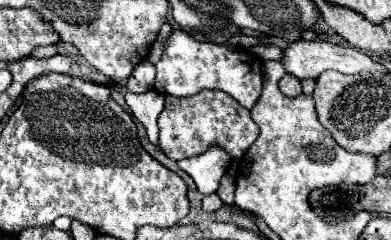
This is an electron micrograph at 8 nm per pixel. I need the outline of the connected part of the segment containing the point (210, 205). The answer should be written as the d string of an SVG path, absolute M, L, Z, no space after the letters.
M212 193L212 195L206 195L206 197L202 199L202 211L214 213L214 211L218 211L220 207L222 207L222 201L220 201L220 197L218 197L216 193Z

